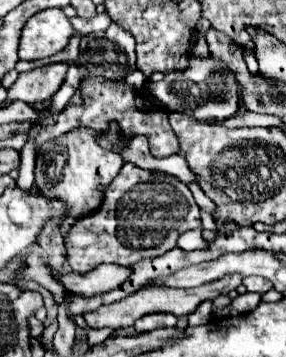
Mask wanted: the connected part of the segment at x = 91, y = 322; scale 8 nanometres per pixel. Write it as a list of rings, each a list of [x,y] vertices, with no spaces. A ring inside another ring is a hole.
[[[225,276],[225,280],[217,280],[213,284],[205,284],[205,286],[197,286],[197,288],[163,288],[163,286],[151,286],[151,288],[143,288],[139,292],[133,292],[131,296],[117,300],[113,304],[103,304],[97,310],[85,312],[83,320],[87,322],[89,328],[93,330],[101,330],[101,328],[113,328],[115,332],[129,328],[135,324],[135,320],[139,320],[141,316],[147,314],[155,314],[155,312],[169,312],[175,316],[187,316],[191,314],[203,300],[213,300],[219,294],[229,294],[231,290],[235,290],[241,284],[241,276]]]

